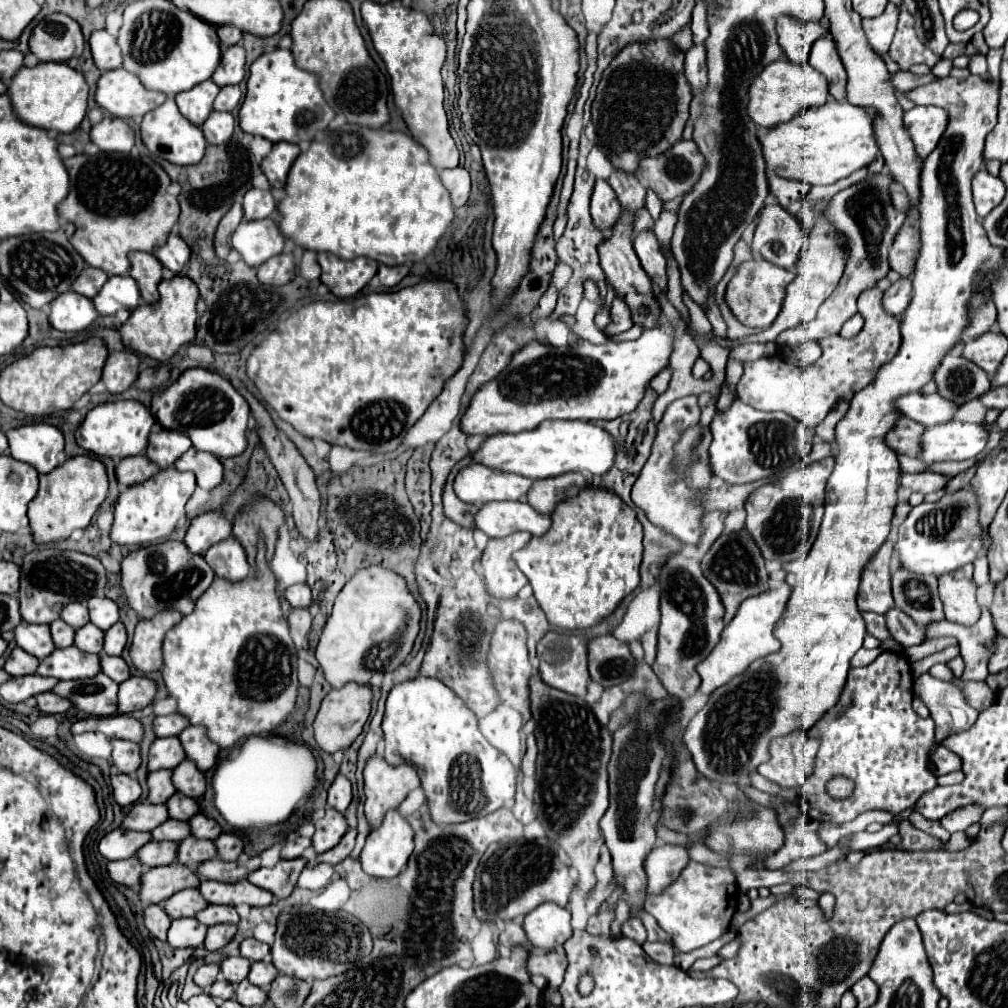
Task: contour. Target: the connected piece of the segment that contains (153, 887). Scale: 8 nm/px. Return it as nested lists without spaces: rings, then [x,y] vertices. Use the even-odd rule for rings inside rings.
[[[170,863],[164,867],[152,867],[148,869],[140,879],[140,901],[144,905],[158,905],[164,903],[164,899],[172,897],[174,893],[186,889],[186,887],[198,887],[200,879],[196,873],[180,863]]]

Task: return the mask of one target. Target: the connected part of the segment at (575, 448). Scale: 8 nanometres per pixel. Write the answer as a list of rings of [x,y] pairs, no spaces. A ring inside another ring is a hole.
[[[546,421],[532,431],[488,437],[474,453],[474,461],[530,479],[548,479],[570,471],[588,471],[600,477],[614,465],[614,455],[614,439],[606,429],[590,421]]]

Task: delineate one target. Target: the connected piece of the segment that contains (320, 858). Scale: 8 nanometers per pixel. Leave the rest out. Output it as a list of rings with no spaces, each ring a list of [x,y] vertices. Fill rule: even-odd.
[[[350,829],[350,831],[342,837],[342,841],[338,843],[338,847],[332,847],[330,851],[316,855],[316,861],[314,861],[314,863],[338,865],[340,861],[344,861],[344,859],[350,855],[350,851],[352,851],[352,847],[354,847],[354,837],[356,837],[356,829]]]

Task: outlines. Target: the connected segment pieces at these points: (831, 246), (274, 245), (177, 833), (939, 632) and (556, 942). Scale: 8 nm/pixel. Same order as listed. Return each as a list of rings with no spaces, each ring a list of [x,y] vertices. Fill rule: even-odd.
[[[820,203],[814,209],[814,215],[816,215],[816,225],[810,233],[810,237],[806,239],[806,245],[802,247],[800,251],[800,259],[798,259],[798,271],[796,271],[796,279],[788,285],[786,289],[786,299],[784,299],[784,305],[782,305],[782,311],[778,315],[778,319],[764,331],[756,333],[756,335],[750,335],[750,337],[742,337],[742,341],[746,343],[766,343],[766,341],[774,341],[782,331],[786,329],[792,329],[792,327],[798,327],[802,323],[808,323],[816,317],[816,311],[818,307],[832,295],[832,291],[836,289],[840,277],[842,277],[842,271],[844,271],[844,257],[842,257],[842,251],[836,243],[834,237],[828,237],[828,233],[834,229],[830,223],[826,223],[822,219],[822,211],[824,211],[826,203]]]
[[[272,219],[244,221],[232,233],[230,243],[250,267],[258,267],[270,257],[282,253],[284,235]]]
[[[168,819],[162,825],[158,825],[152,831],[152,839],[154,841],[182,841],[190,835],[190,827],[186,821],[176,821],[176,819]]]
[[[982,605],[980,621],[971,627],[960,626],[947,620],[932,623],[926,630],[926,640],[952,635],[958,639],[960,653],[966,665],[986,665],[994,653],[994,629],[990,621],[990,611]]]
[[[542,903],[524,917],[524,931],[534,947],[544,951],[558,949],[572,937],[570,913],[556,903]]]

